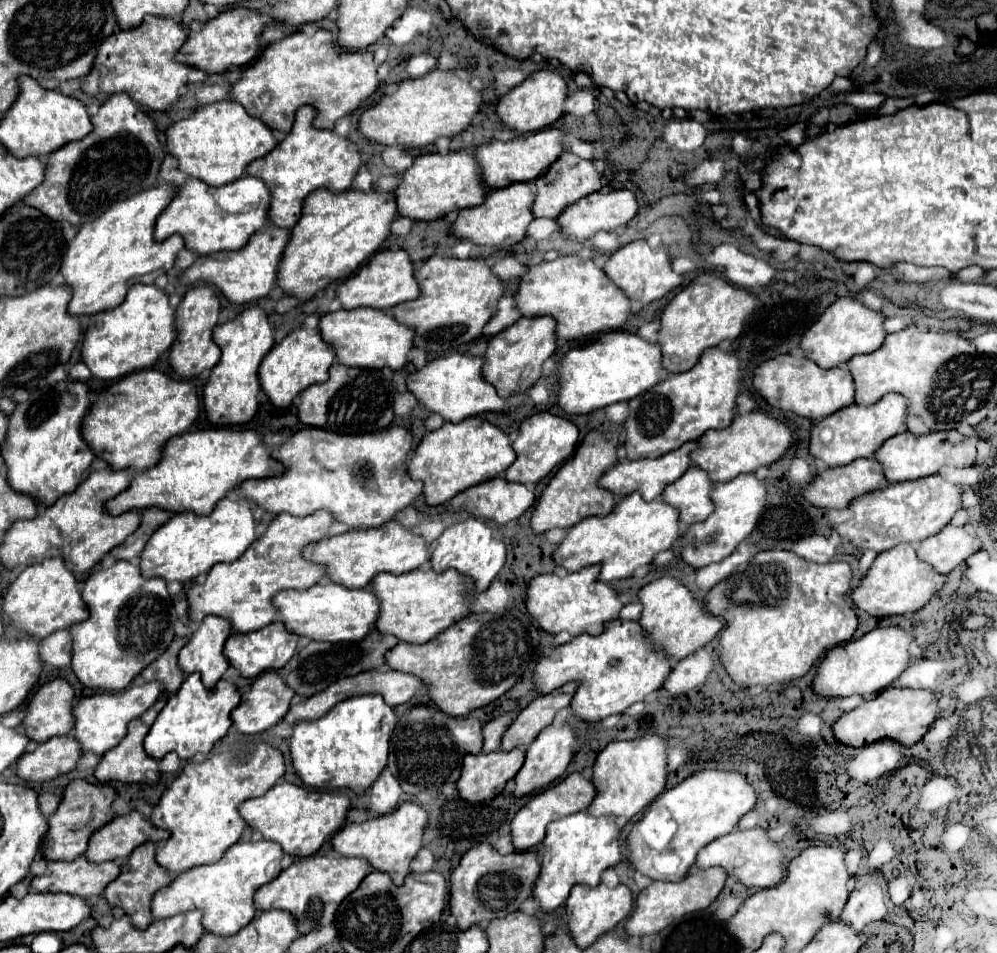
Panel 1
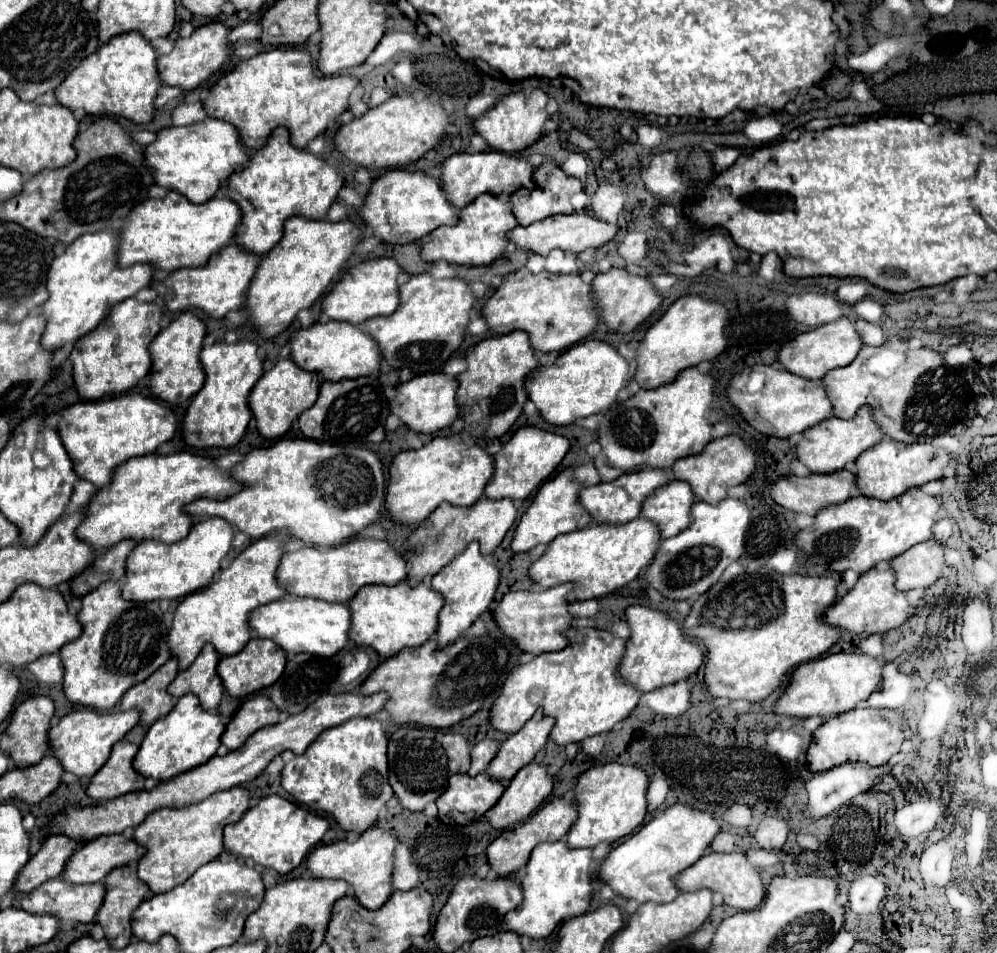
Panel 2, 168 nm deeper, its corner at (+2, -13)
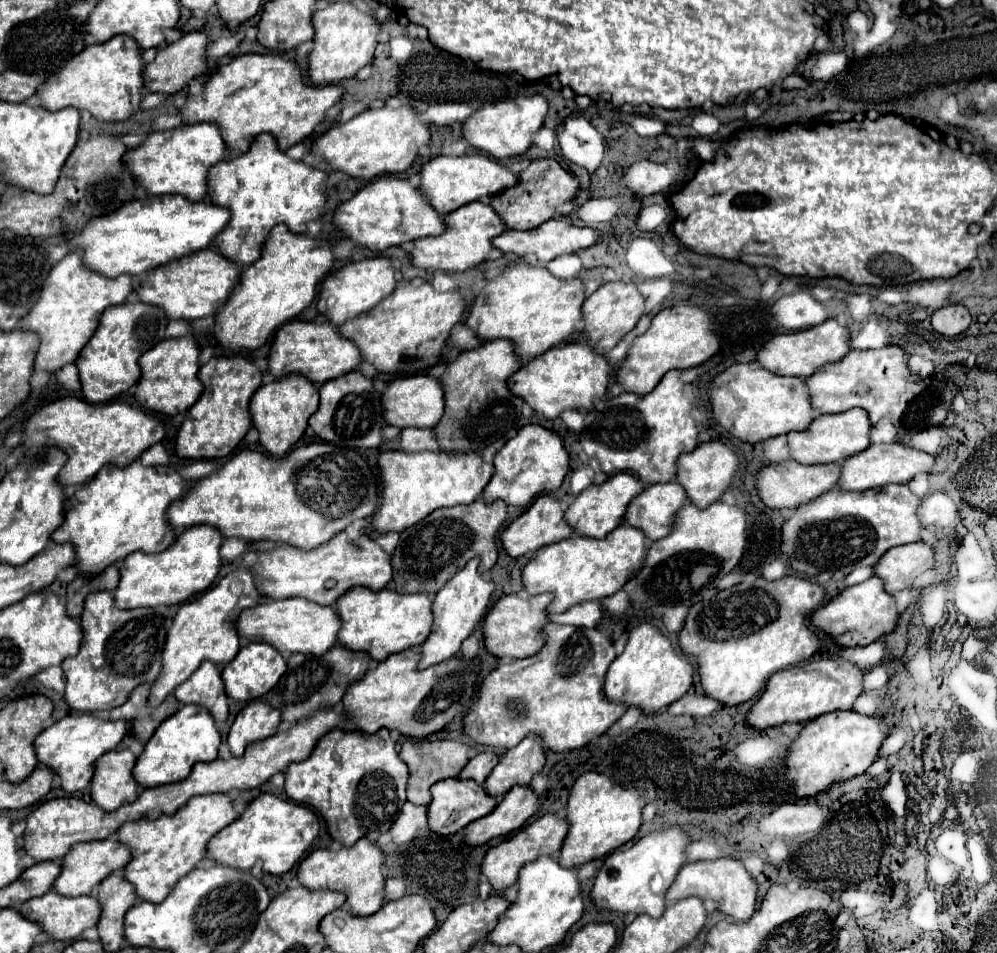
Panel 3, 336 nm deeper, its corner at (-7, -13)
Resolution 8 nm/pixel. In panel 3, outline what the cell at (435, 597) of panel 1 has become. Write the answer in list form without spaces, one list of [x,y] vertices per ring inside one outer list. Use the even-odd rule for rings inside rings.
[[[351,588],[351,592],[345,592],[339,602],[335,602],[335,610],[343,616],[339,644],[353,652],[367,652],[375,662],[385,660],[389,654],[423,644],[433,624],[431,598],[427,594],[399,594],[387,588],[377,592],[367,588]]]

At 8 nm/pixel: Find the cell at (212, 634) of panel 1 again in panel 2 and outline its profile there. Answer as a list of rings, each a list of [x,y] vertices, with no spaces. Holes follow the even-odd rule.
[[[206,644],[198,654],[198,658],[186,670],[178,672],[174,682],[168,686],[168,692],[176,698],[192,692],[200,698],[202,708],[216,710],[224,690],[222,680],[216,672],[218,660],[220,654],[216,652],[216,648],[212,644]]]

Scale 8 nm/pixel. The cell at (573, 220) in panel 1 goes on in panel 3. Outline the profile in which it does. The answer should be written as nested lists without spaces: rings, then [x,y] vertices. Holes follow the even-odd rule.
[[[547,220],[539,228],[533,228],[533,230],[525,230],[525,232],[523,230],[507,230],[493,240],[493,246],[505,254],[515,254],[519,258],[523,258],[525,254],[535,254],[539,258],[539,262],[549,262],[561,254],[571,254],[575,250],[589,248],[597,240],[599,240],[599,232],[595,232],[591,228],[569,226],[567,220]]]

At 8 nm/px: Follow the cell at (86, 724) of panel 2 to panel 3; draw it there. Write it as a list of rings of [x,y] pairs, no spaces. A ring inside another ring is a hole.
[[[69,714],[59,722],[51,724],[43,734],[35,738],[35,752],[39,756],[39,764],[51,768],[61,778],[61,788],[69,794],[83,790],[91,782],[93,762],[105,752],[113,750],[123,736],[127,734],[127,722],[123,720],[97,720],[91,714]]]

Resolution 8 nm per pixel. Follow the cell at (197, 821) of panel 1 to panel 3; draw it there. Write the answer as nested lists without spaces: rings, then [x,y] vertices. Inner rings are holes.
[[[207,794],[191,798],[173,816],[159,816],[157,820],[127,822],[119,828],[117,838],[131,850],[131,862],[125,866],[123,878],[135,888],[137,898],[145,902],[161,902],[173,890],[173,886],[195,868],[195,864],[205,856],[207,842],[227,824],[231,824],[239,814],[233,810],[229,796]]]

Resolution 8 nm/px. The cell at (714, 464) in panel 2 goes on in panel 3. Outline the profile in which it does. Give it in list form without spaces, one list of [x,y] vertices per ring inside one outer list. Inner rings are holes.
[[[705,442],[705,444],[699,444],[699,448],[695,448],[695,452],[687,452],[683,456],[679,456],[679,468],[677,468],[675,480],[679,480],[683,484],[683,490],[687,492],[687,498],[691,504],[695,504],[697,508],[707,508],[709,504],[717,502],[719,496],[725,492],[737,466],[739,466],[737,454],[733,454],[725,444]]]

